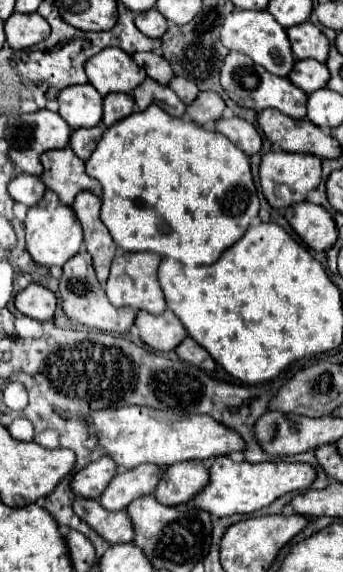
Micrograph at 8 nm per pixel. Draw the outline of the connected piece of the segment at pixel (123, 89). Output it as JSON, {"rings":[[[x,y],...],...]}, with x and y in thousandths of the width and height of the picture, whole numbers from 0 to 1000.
{"rings":[[[344,82],[303,86],[257,103],[251,131],[297,170],[315,163],[385,163],[426,138],[420,121]]]}

